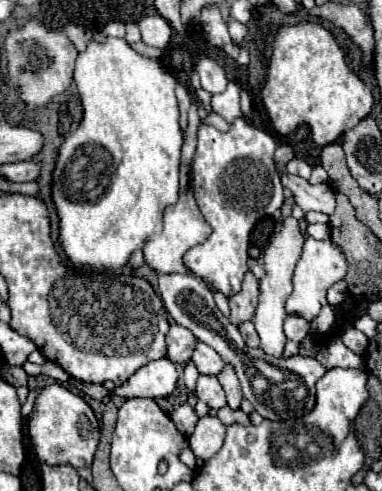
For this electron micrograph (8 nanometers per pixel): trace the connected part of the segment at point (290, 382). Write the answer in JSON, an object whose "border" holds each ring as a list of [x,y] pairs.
{"border":[[[160,274],[158,290],[168,314],[176,324],[194,332],[194,336],[214,348],[220,358],[234,366],[234,372],[240,380],[244,398],[254,406],[254,410],[266,420],[294,420],[302,418],[314,410],[316,402],[316,382],[326,374],[326,368],[316,358],[292,356],[292,358],[274,358],[264,354],[260,348],[248,348],[234,324],[218,310],[212,292],[204,286],[202,280],[192,274]]]}

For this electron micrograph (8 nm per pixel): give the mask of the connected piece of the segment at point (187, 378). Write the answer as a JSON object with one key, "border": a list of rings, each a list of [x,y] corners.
{"border":[[[188,362],[184,368],[184,382],[186,382],[186,388],[190,392],[194,392],[194,388],[196,388],[196,378],[198,378],[198,370],[192,362]]]}

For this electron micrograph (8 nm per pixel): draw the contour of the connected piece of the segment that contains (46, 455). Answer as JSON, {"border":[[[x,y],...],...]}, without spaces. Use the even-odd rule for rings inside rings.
{"border":[[[48,384],[40,390],[34,410],[28,416],[28,434],[38,458],[50,466],[70,464],[74,468],[90,468],[98,446],[98,420],[84,398],[60,384]]]}

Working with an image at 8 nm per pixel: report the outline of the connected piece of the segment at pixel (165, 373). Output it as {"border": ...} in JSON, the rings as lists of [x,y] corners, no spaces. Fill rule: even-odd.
{"border":[[[162,358],[140,368],[126,384],[118,386],[114,394],[122,398],[134,398],[134,396],[168,398],[174,392],[176,382],[178,382],[176,366],[170,360]]]}

